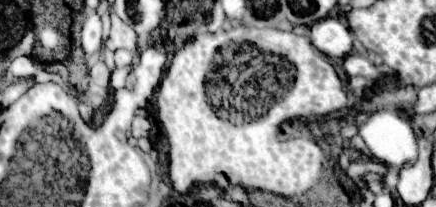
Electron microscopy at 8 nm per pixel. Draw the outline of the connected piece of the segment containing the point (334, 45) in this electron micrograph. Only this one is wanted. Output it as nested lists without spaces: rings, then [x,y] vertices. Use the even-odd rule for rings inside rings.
[[[327,17],[311,27],[311,43],[331,61],[341,61],[353,51],[353,35],[337,17]]]

